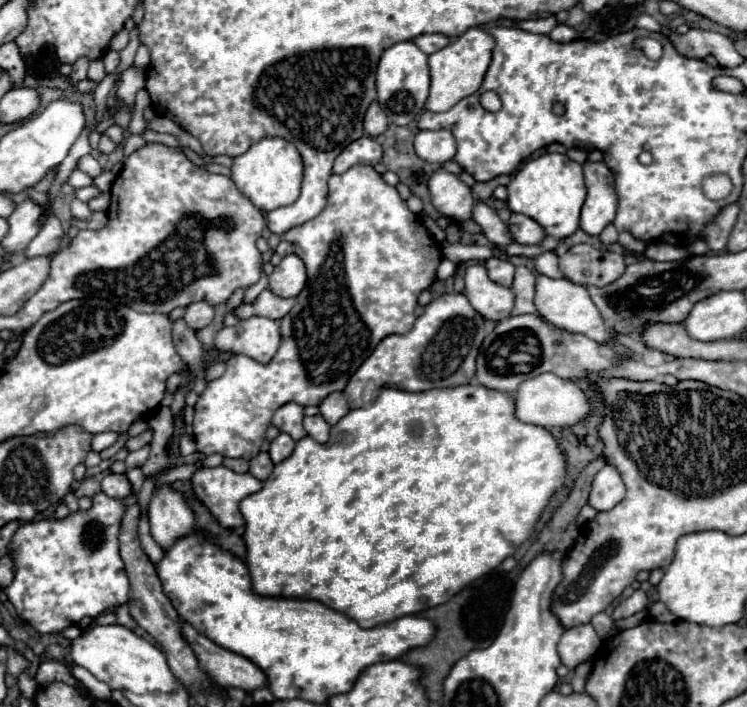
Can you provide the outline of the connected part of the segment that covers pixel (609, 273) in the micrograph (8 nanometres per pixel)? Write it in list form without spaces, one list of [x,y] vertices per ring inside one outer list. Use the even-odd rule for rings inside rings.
[[[576,245],[560,257],[560,271],[576,285],[606,287],[626,271],[626,263],[624,255]]]

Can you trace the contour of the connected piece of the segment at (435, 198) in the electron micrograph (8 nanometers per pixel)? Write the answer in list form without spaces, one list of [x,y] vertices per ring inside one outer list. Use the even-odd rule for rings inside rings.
[[[438,169],[430,177],[430,197],[432,205],[454,223],[464,223],[472,219],[476,199],[470,187],[466,187],[456,175]]]

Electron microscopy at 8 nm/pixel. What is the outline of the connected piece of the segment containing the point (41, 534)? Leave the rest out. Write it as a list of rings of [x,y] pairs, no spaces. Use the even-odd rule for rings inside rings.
[[[98,493],[92,501],[92,509],[72,513],[62,521],[46,519],[26,523],[16,531],[12,539],[16,575],[12,585],[8,585],[4,593],[8,595],[8,601],[14,605],[16,613],[38,633],[60,633],[70,625],[78,625],[82,617],[96,617],[102,611],[116,609],[128,601],[130,585],[118,553],[118,531],[124,507],[128,503],[134,503],[136,497],[130,495],[130,499],[118,501],[106,497],[104,493]]]

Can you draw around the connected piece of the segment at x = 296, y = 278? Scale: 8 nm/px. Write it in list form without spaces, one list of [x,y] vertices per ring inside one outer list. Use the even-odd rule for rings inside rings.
[[[286,255],[270,275],[270,291],[282,299],[296,297],[306,285],[306,267],[298,255]]]

